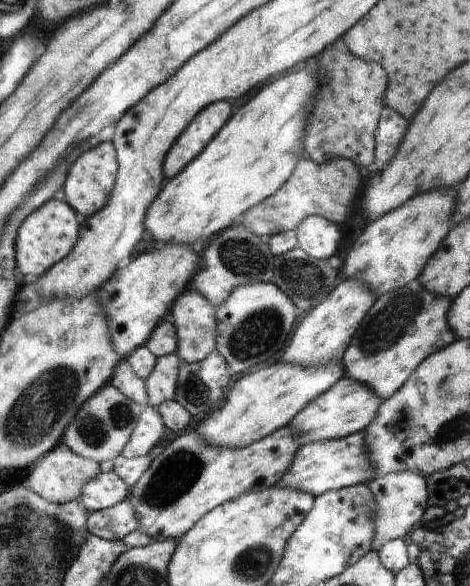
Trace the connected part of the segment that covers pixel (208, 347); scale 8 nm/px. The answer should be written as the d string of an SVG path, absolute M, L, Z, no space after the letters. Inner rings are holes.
M191 288L173 308L178 327L181 359L196 364L209 359L217 350L217 307Z

